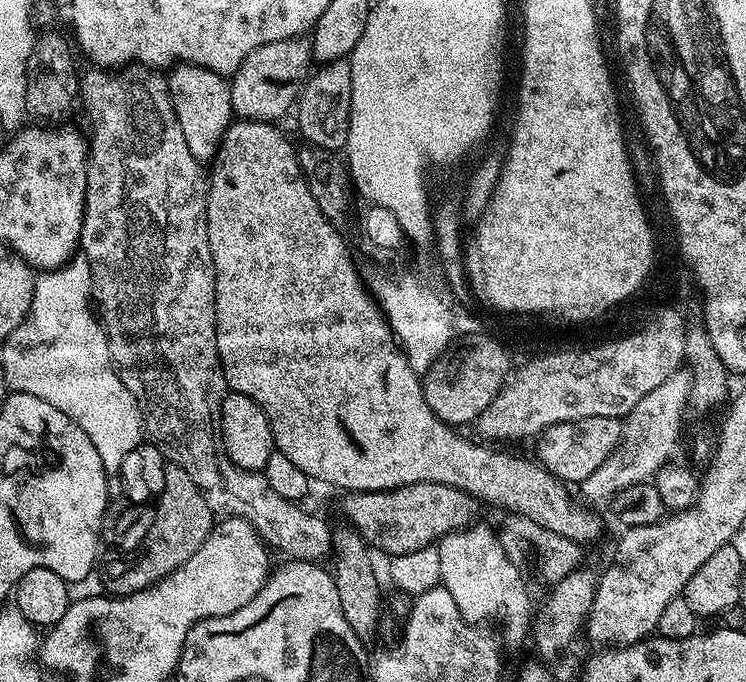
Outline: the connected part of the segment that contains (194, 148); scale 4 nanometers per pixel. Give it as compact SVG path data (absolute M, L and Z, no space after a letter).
M183 62L175 65L166 79L178 126L182 126L182 135L186 138L186 146L190 146L190 154L201 162L215 160L224 131L234 120L231 83L214 70Z

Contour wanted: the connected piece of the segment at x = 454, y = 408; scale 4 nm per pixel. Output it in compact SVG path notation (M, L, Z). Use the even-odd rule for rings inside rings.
M469 336L464 342L456 353L453 351L441 356L435 367L422 380L424 397L430 410L434 410L442 423L453 426L475 425L482 413L492 405L494 398L498 398L513 371L512 360L496 336Z

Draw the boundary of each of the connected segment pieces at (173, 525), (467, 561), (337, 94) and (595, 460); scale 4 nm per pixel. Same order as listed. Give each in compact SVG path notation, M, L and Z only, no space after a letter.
M175 466L165 467L164 478L165 485L154 504L156 513L150 516L149 529L140 544L125 551L125 556L110 561L104 568L102 588L113 597L129 596L151 588L178 570L178 566L182 566L182 562L186 562L186 558L190 558L190 554L194 554L194 550L198 550L198 546L202 546L212 532L214 513L210 506L206 506L206 498L194 478L190 478L186 470Z
M477 522L470 528L461 528L458 532L451 532L449 536L442 537L438 542L438 549L441 558L439 583L452 595L454 602L458 602L462 618L466 618L469 624L483 625L485 622L501 624L504 627L502 640L507 647L509 644L512 648L520 648L526 644L534 619L534 604L532 608L528 584L524 581L519 566L508 557L509 549L502 543L499 535L493 529L491 532L483 522Z
M347 59L321 63L304 81L294 105L296 128L307 143L339 153L347 145L352 113L352 65Z
M595 416L585 420L571 420L545 428L535 441L535 459L551 476L567 482L572 486L579 486L583 480L590 478L606 458L610 458L612 451L620 445L624 436L623 423L614 416Z

